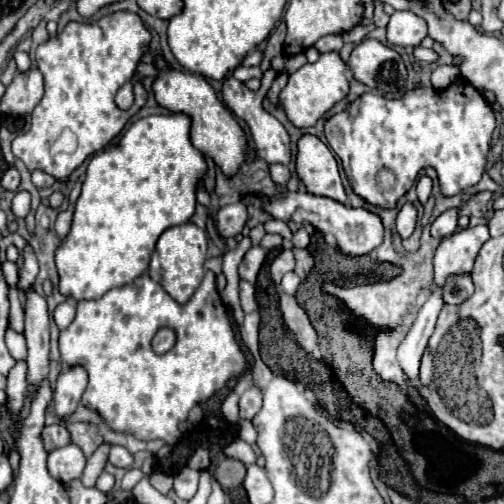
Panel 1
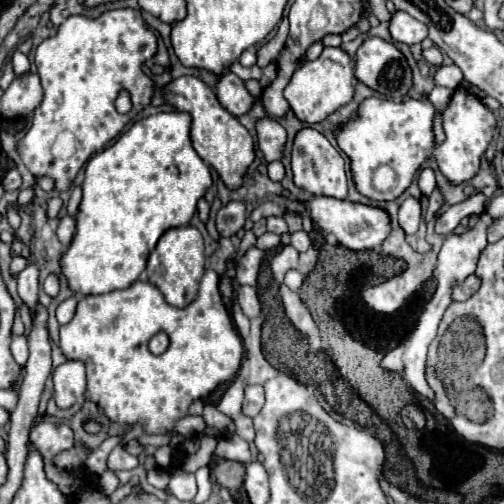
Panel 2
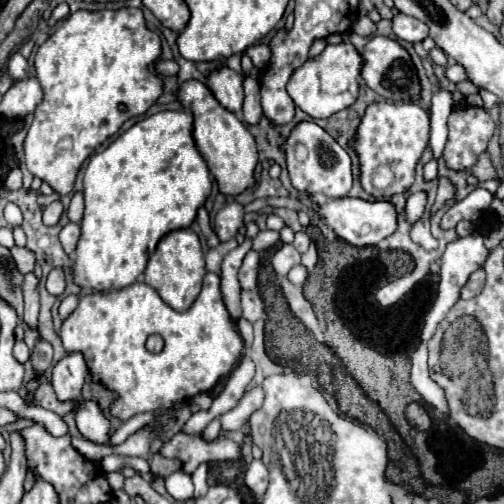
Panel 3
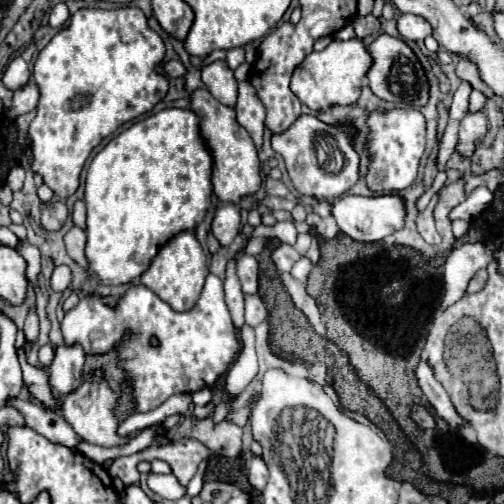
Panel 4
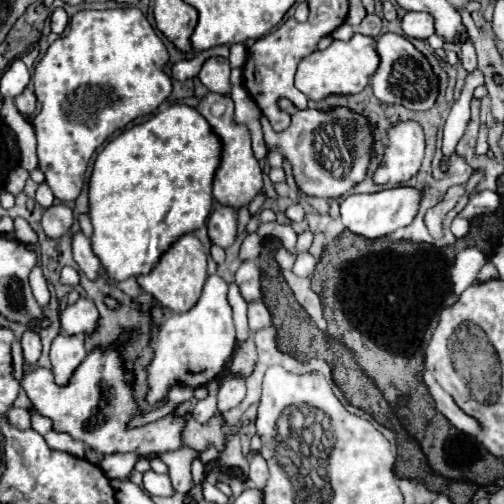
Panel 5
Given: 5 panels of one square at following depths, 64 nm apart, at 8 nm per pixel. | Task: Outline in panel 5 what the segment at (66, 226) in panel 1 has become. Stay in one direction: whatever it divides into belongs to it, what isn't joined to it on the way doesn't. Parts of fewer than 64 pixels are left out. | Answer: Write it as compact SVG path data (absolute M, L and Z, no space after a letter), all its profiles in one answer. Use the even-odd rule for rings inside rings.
M84 232L72 234L72 256L74 256L76 264L84 270L84 274L90 280L94 280L96 278L96 272L100 270L100 262L94 256L94 252L90 248L90 240L88 240L88 236Z

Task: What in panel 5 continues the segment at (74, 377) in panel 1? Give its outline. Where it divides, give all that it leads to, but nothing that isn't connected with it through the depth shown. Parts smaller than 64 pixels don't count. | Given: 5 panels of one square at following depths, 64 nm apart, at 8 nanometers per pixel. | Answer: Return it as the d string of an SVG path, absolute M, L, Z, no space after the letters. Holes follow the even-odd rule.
M56 336L50 350L54 382L58 386L66 386L72 372L82 364L84 358L86 348L82 336Z

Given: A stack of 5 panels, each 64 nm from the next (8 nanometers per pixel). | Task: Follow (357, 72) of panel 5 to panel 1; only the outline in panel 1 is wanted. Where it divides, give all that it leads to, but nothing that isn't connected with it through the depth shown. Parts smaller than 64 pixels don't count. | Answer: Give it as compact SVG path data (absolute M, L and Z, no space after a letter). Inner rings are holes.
M326 52L326 54L320 54L318 62L306 64L288 76L286 88L278 94L278 102L280 102L280 108L284 108L286 118L296 128L310 128L316 124L318 118L324 116L324 112L328 112L346 94L348 94L346 64L336 52Z

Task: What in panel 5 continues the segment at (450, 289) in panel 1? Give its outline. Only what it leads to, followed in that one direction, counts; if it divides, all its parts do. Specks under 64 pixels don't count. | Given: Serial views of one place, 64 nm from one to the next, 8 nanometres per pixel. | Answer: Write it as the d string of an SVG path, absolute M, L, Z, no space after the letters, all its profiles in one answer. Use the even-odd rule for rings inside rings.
M488 262L488 264L478 272L478 276L476 276L476 280L474 280L474 286L482 284L482 282L488 282L488 280L492 280L492 278L496 278L496 276L498 276L498 272L496 272L494 264Z

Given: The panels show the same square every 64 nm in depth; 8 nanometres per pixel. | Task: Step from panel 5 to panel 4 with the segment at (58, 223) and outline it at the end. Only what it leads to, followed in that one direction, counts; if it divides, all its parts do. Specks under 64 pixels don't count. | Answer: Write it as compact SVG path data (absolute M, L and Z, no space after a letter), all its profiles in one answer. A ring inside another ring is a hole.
M60 200L44 206L42 210L42 226L46 230L58 230L66 222L66 218L68 218L68 210L66 210L66 204Z

